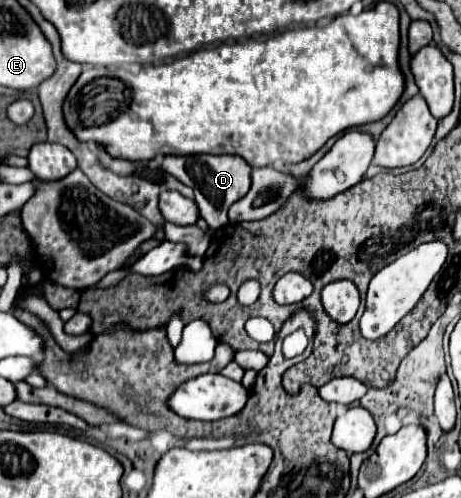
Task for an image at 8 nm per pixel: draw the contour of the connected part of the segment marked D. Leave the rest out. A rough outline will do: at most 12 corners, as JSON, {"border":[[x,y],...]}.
{"border":[[167,155],[161,167],[195,191],[213,229],[251,187],[237,155]]}

